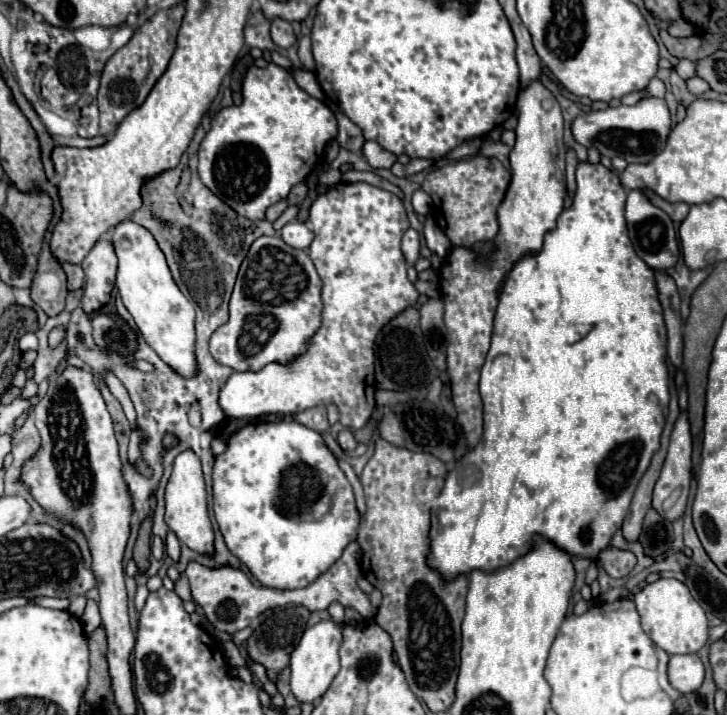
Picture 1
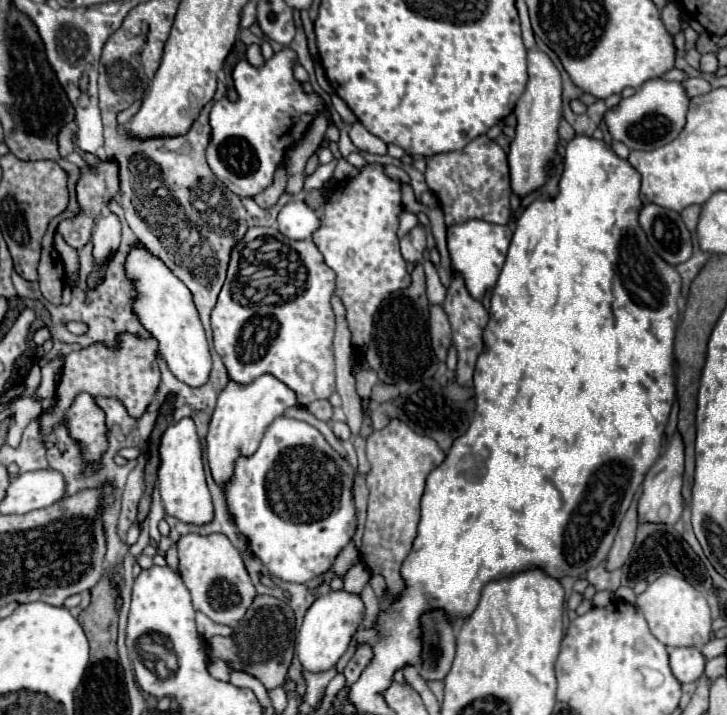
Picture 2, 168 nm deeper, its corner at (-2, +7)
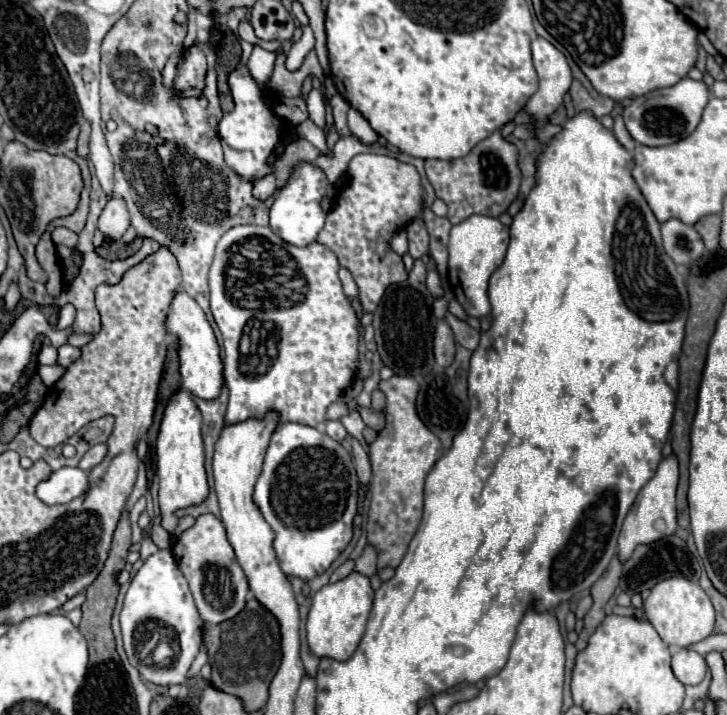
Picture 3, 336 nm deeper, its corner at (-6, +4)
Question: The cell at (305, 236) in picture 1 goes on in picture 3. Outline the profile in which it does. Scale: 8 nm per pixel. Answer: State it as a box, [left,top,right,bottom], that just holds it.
[269,161,329,247]

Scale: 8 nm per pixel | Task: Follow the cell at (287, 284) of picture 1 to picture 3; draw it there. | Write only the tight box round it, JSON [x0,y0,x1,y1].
[209,225,359,427]

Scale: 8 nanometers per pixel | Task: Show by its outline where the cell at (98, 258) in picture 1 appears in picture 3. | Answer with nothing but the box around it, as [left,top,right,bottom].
[99,197,129,239]

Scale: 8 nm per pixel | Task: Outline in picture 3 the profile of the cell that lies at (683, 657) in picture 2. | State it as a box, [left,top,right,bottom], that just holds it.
[671,649,707,685]

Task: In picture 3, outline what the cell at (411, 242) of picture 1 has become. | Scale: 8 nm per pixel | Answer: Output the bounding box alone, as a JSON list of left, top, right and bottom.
[407,219,429,259]

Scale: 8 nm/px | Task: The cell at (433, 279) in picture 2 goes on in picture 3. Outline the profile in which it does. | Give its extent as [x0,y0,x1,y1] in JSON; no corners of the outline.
[445,313,479,351]

